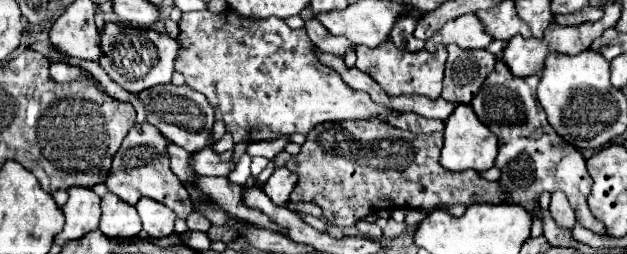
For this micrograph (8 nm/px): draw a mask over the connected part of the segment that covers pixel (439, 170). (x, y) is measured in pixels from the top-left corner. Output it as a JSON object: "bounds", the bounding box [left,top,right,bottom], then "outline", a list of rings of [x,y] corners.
{"bounds":[286,118,510,228],"outline":[[[378,118],[318,124],[310,130],[300,154],[286,162],[286,168],[300,176],[290,202],[314,202],[322,208],[328,224],[342,228],[354,226],[362,216],[380,210],[446,210],[458,218],[472,204],[500,204],[506,200],[510,190],[500,182],[488,182],[472,170],[444,170],[438,162],[442,144],[444,138],[440,132],[414,134]]]}

